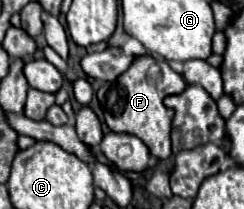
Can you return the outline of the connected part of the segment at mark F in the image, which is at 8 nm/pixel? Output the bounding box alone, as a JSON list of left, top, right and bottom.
[96,56,186,160]

